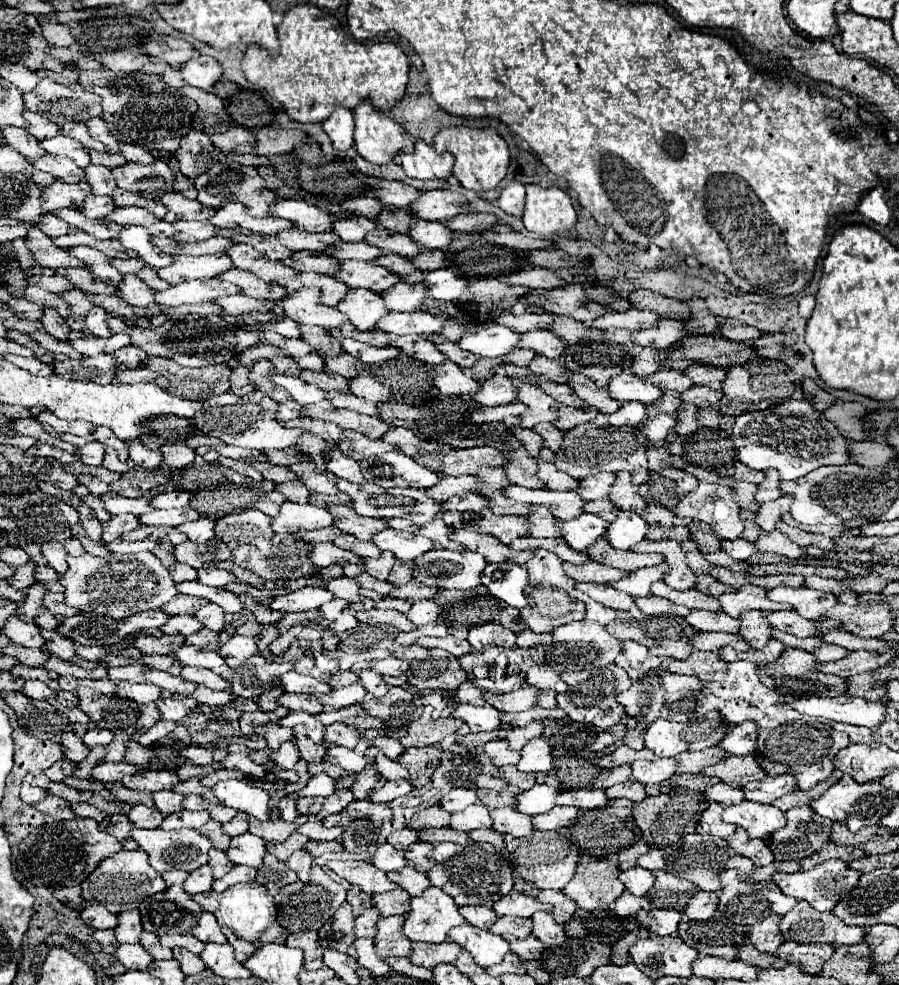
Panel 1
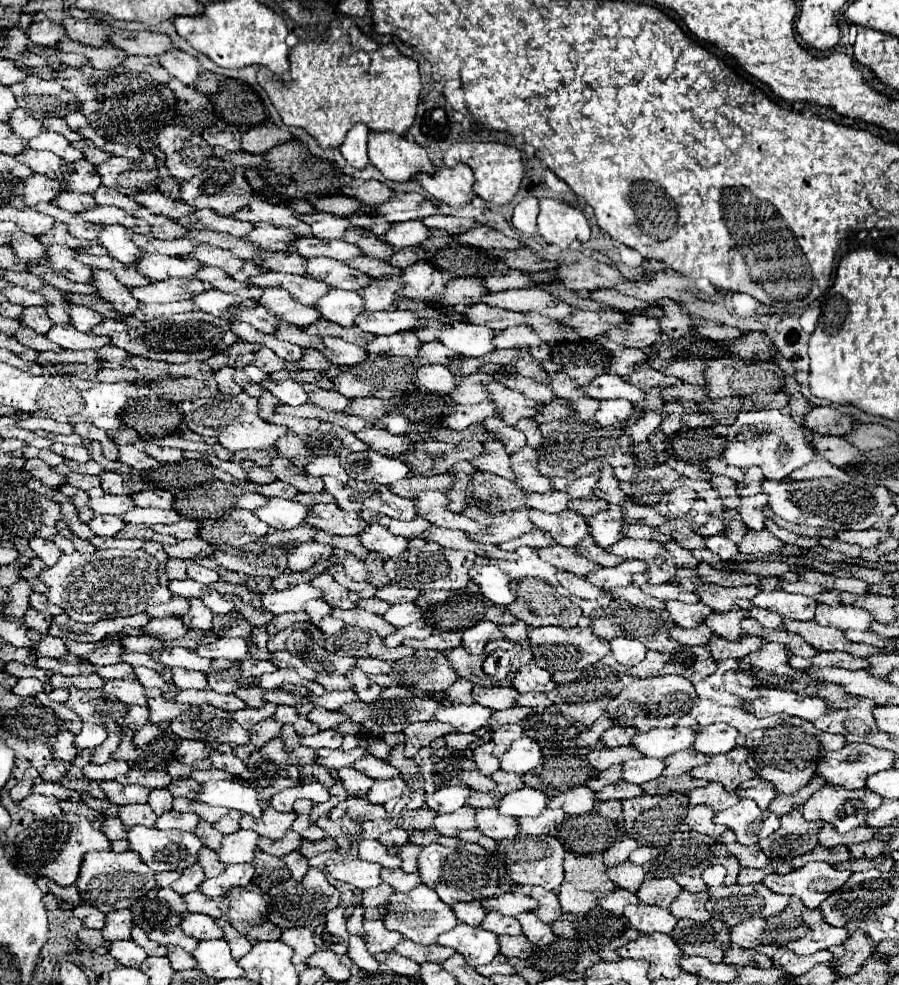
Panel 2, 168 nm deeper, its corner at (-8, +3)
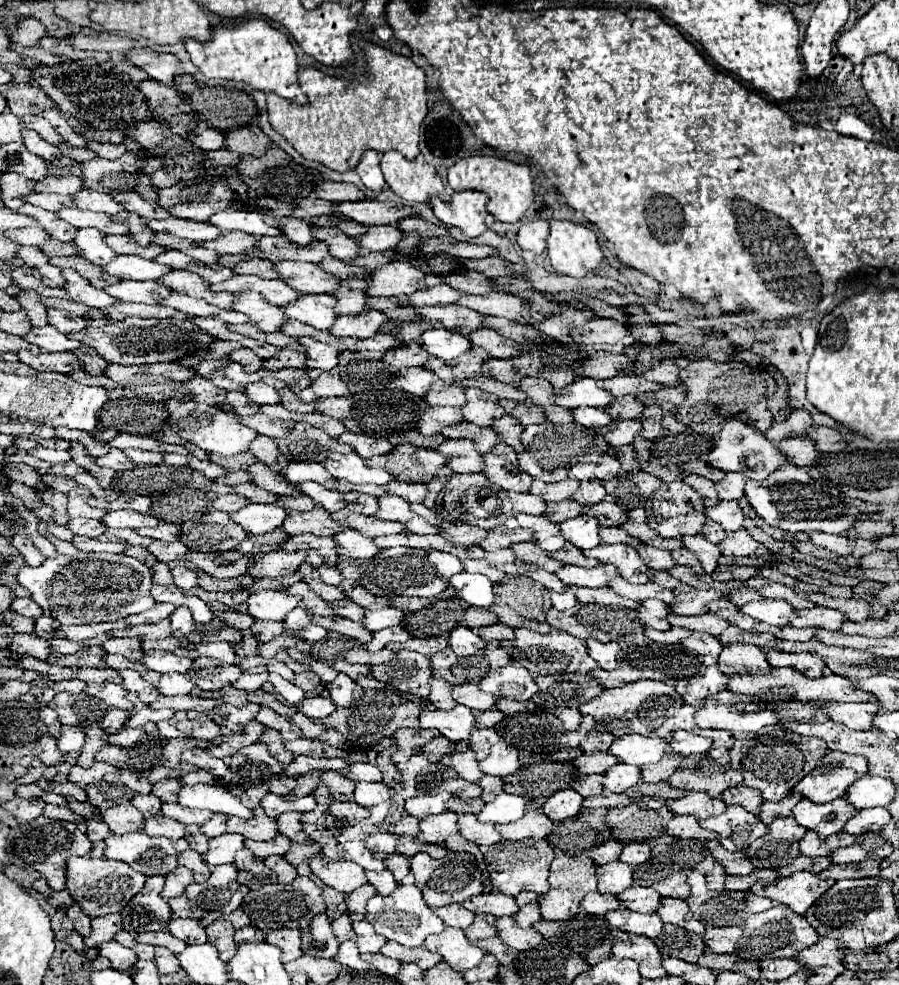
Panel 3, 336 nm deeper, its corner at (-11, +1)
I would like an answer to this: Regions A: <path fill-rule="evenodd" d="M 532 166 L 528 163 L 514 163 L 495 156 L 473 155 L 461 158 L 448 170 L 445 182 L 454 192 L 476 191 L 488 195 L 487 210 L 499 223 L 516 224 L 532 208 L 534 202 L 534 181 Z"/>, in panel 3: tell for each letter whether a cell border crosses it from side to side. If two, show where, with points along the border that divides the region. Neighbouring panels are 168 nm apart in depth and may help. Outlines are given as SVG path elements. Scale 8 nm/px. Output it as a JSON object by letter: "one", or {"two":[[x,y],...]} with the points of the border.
{"A":"one"}

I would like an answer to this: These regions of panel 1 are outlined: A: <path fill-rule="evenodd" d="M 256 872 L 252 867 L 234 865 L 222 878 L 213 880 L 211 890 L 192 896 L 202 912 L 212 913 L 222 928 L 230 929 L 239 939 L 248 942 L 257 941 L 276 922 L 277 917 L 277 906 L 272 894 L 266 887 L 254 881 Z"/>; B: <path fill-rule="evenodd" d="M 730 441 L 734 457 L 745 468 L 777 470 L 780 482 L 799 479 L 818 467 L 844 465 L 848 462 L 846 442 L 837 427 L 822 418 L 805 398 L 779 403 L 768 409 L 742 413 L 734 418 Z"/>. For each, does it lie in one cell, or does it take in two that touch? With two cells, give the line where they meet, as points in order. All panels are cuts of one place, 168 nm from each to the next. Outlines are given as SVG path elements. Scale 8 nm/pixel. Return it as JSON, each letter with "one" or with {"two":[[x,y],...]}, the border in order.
{"A":{"two":[[253,881],[239,882],[228,886],[220,892],[211,890]]},"B":"one"}

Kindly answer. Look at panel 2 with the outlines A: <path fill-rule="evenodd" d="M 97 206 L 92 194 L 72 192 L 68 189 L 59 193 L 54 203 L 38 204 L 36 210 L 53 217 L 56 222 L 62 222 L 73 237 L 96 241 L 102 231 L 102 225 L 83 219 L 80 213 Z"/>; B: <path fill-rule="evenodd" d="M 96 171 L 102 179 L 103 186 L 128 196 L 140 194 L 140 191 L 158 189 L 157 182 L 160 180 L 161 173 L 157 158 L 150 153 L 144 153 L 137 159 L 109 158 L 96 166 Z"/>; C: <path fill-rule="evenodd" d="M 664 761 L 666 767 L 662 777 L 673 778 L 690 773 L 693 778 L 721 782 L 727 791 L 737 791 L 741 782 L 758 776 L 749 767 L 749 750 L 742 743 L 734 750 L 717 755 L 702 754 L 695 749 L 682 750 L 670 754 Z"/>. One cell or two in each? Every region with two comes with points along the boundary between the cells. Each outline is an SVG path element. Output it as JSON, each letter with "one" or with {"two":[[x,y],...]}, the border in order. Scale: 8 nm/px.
{"A":{"two":[[53,203],[64,209],[79,213]]},"B":"one","C":{"two":[[710,755],[707,761],[698,765],[690,772]]}}

